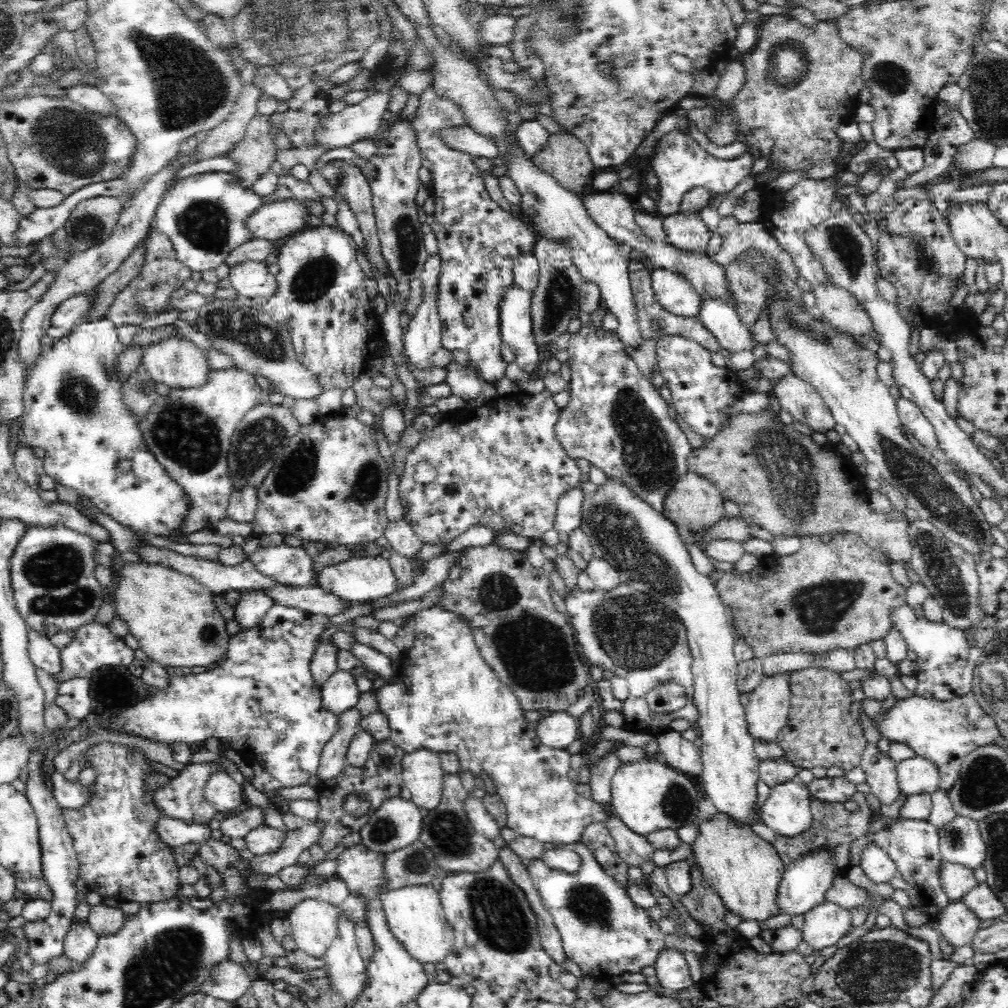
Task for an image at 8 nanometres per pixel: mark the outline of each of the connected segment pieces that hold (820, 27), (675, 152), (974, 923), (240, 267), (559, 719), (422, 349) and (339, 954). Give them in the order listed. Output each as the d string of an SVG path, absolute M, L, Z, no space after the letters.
M788 14L772 15L764 18L760 24L759 38L754 49L744 55L745 83L732 100L732 107L724 105L716 109L713 124L704 132L712 144L728 146L737 140L738 126L753 128L768 128L770 136L774 138L772 147L772 166L766 172L774 172L774 166L786 166L786 173L790 170L807 170L804 179L826 180L842 170L839 164L841 146L844 140L836 135L835 128L844 122L853 120L853 112L860 104L860 91L864 87L862 82L862 51L846 46L843 41L832 41L827 22L817 22L812 29L800 24L799 20Z
M678 130L666 133L661 137L660 142L662 143L662 158L652 158L650 164L656 170L656 176L662 184L662 188L658 191L660 200L655 211L662 217L676 214L683 196L693 188L706 188L714 194L728 193L751 175L755 153L749 150L731 160L716 158L698 145L698 142L690 135Z
M963 900L948 903L945 912L940 914L938 921L938 932L944 936L955 950L966 946L976 936L979 920L972 912L967 910L967 904Z
M248 260L230 267L229 280L238 294L256 300L259 305L266 304L266 301L275 293L278 288L278 279L268 271L265 262L254 262Z
M554 712L536 722L536 732L542 744L550 748L567 749L580 738L580 722L566 712Z
M429 255L424 264L424 270L419 278L423 282L423 294L421 303L417 306L417 312L411 318L410 323L404 332L403 352L405 357L412 363L412 367L418 370L428 370L432 368L430 358L436 354L441 347L441 324L437 313L438 277L441 269L441 260L438 255Z
M339 912L338 916L337 939L332 941L324 962L325 970L341 998L349 1006L354 1006L366 988L367 966L355 942L355 924L343 912Z

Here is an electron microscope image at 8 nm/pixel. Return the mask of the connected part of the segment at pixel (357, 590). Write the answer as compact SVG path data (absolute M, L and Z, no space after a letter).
M385 554L352 557L338 564L323 566L317 576L317 582L324 591L352 603L375 601L400 590L400 584L397 584L397 577L394 576Z

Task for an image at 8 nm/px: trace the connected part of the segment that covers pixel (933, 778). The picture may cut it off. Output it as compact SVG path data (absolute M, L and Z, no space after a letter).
M914 754L897 763L897 781L901 794L932 794L942 789L939 780L936 764L920 755Z

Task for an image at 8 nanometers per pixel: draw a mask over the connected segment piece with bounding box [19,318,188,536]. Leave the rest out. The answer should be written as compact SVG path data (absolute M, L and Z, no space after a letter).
M104 318L95 321L84 321L76 325L67 336L53 338L52 349L42 349L40 351L40 354L35 360L36 366L32 366L32 372L26 376L26 382L24 383L24 414L19 417L21 439L31 448L42 448L46 451L46 456L42 460L45 474L52 476L58 484L67 486L68 488L72 488L74 492L78 492L81 498L83 497L90 501L98 511L102 512L102 515L108 515L110 519L114 519L120 525L132 530L138 530L142 534L168 536L168 534L178 532L178 525L182 525L183 521L187 520L188 498L186 498L186 492L182 490L182 487L172 479L166 472L166 469L162 467L162 464L158 463L158 459L151 455L150 450L143 441L143 435L138 426L140 419L128 409L128 406L123 400L124 384L119 378L117 363L120 354L124 352L127 346L124 346L118 339L116 327L118 326Z

